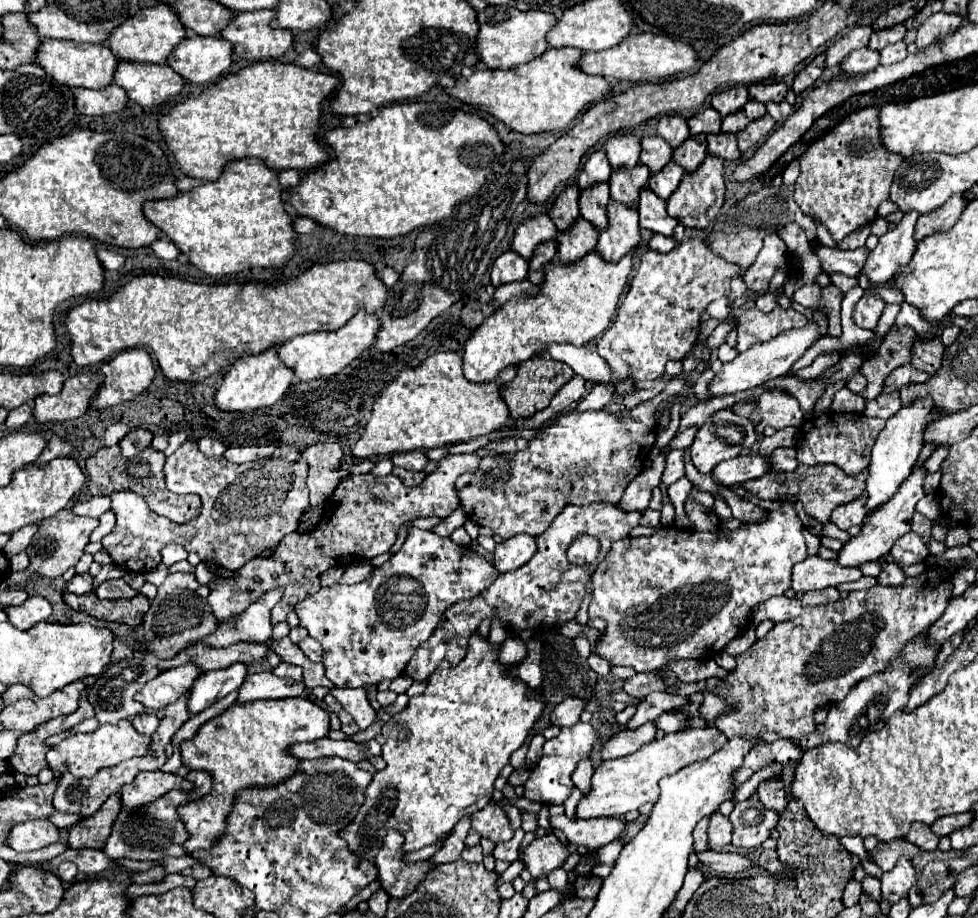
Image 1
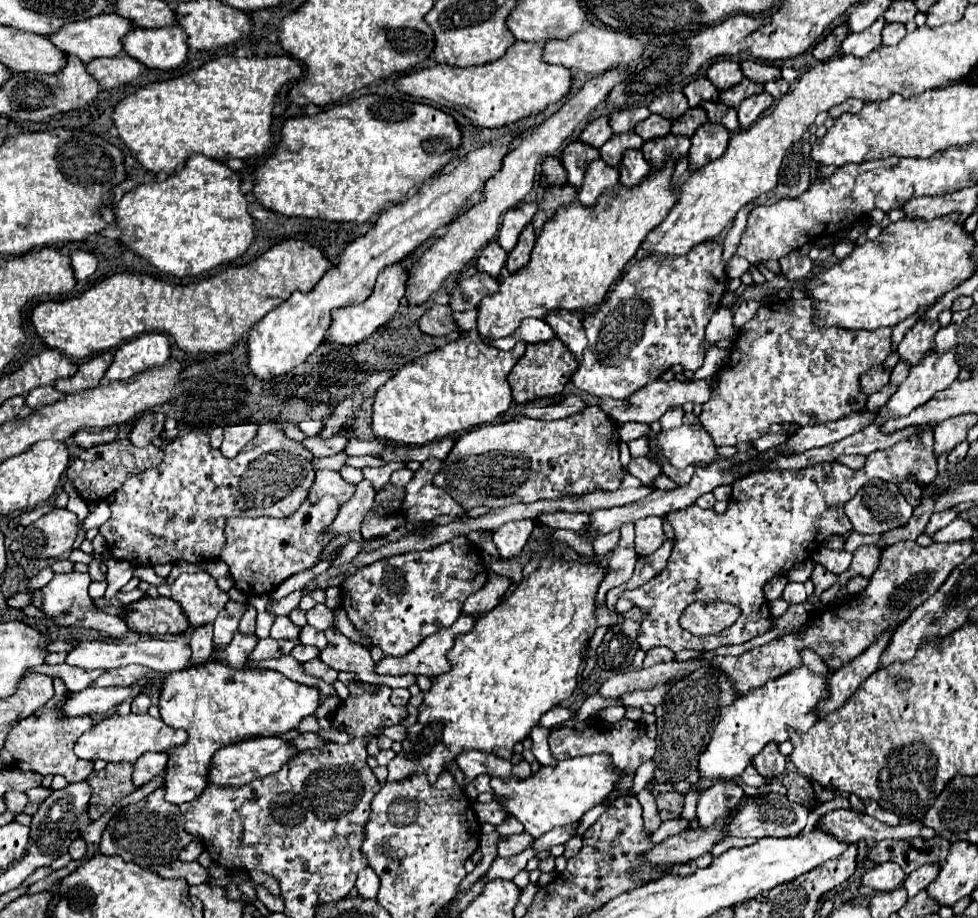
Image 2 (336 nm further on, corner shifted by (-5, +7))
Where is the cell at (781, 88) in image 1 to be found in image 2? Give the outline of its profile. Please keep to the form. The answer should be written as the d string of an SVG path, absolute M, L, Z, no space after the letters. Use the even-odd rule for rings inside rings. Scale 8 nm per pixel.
M744 61L742 63L742 71L750 81L756 83L768 83L768 81L778 81L782 79L780 69L774 65L766 65L766 63L754 63L754 61Z

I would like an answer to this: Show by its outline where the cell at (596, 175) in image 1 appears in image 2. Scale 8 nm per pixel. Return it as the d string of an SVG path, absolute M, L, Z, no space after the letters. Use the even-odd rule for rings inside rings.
M600 117L596 121L592 121L580 135L580 141L594 147L594 149L600 149L608 139L612 137L612 129L608 125L608 117Z

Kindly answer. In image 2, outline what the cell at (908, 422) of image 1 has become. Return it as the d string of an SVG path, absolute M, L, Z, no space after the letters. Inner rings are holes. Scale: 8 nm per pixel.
M930 351L930 355L926 355L918 365L914 365L914 369L910 369L906 381L888 399L886 409L894 417L908 415L922 403L930 401L940 389L948 389L956 381L958 371L960 367L952 353L936 355Z

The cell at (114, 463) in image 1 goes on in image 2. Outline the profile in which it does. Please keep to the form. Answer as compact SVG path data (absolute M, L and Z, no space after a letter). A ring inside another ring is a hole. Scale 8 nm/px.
M116 439L112 443L96 445L96 447L90 447L90 449L82 451L78 455L78 459L74 459L70 463L70 467L66 469L66 475L74 483L80 497L84 501L94 503L94 501L102 501L108 495L112 495L128 477L132 477L136 473L142 473L142 471L146 471L150 467L156 467L158 463L162 463L162 459L164 459L164 451L160 447L156 447L156 445L136 449L128 439Z

